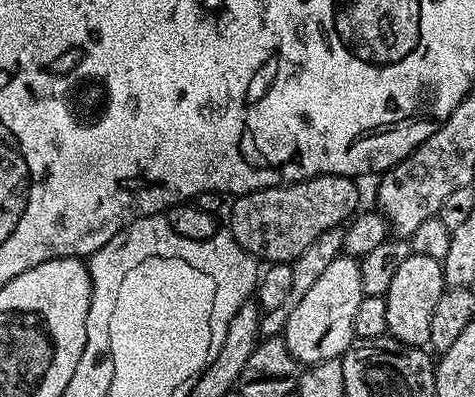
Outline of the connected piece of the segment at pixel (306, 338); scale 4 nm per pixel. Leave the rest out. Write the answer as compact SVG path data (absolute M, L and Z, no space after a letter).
M340 256L324 268L320 280L308 288L308 293L300 299L300 304L292 308L286 321L284 337L288 352L300 364L323 362L329 358L341 358L355 341L352 320L356 308L364 297L360 280L359 259Z

